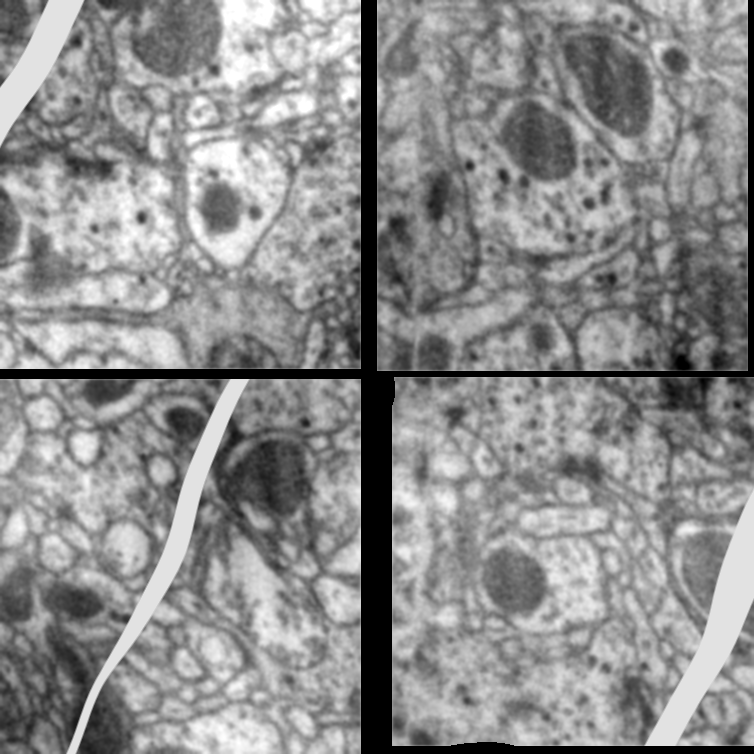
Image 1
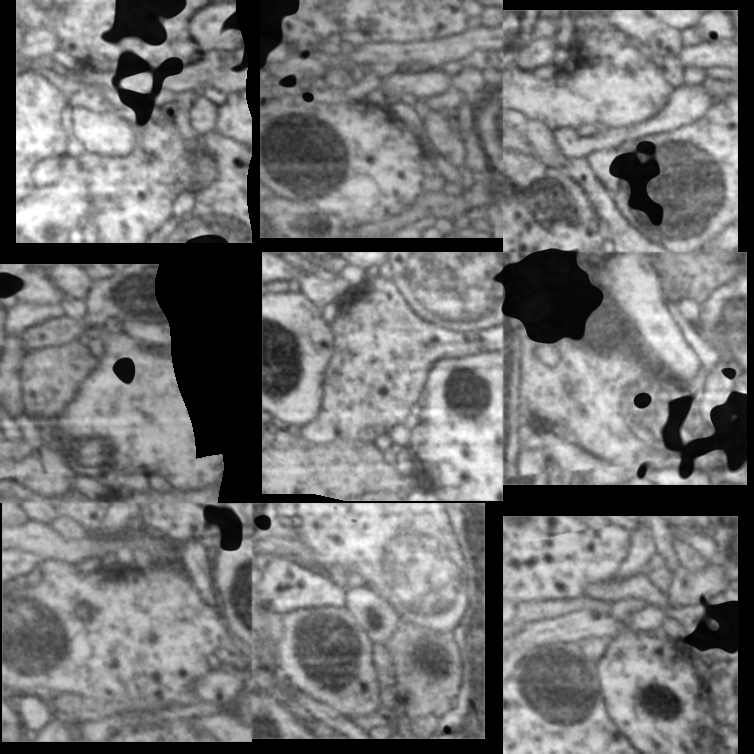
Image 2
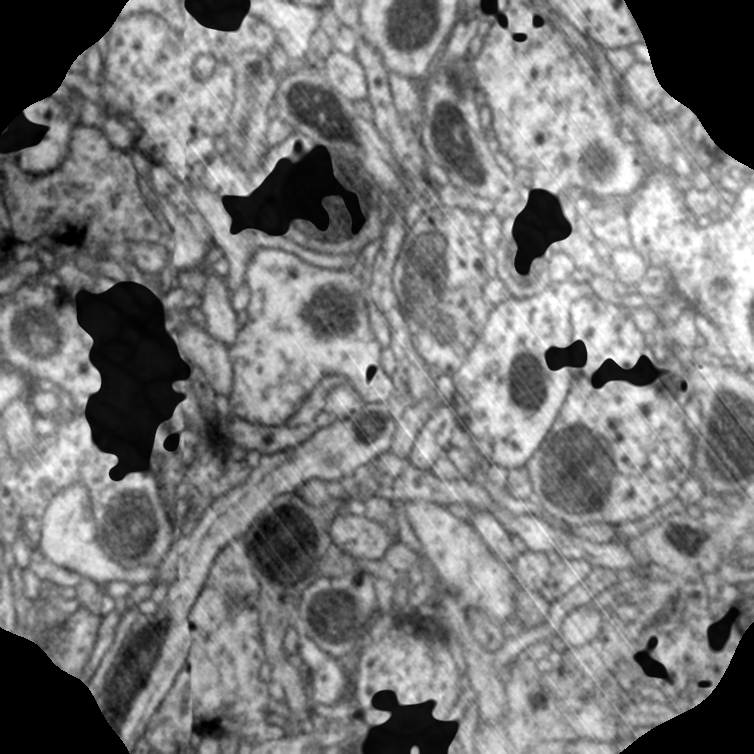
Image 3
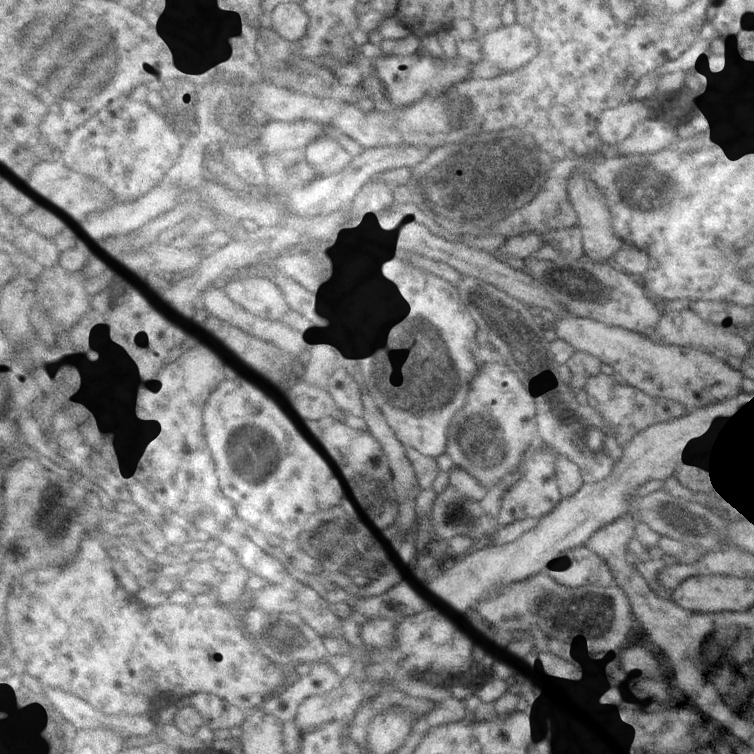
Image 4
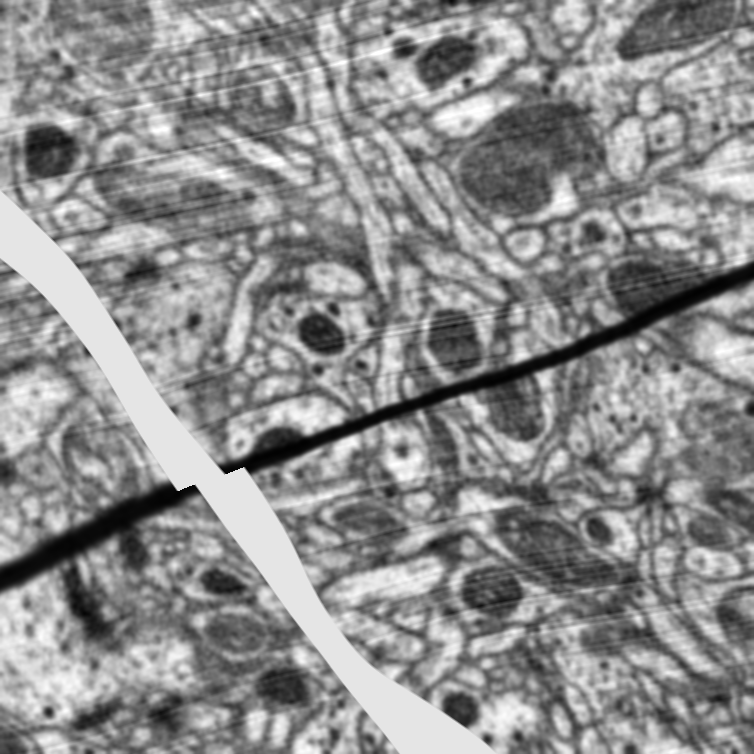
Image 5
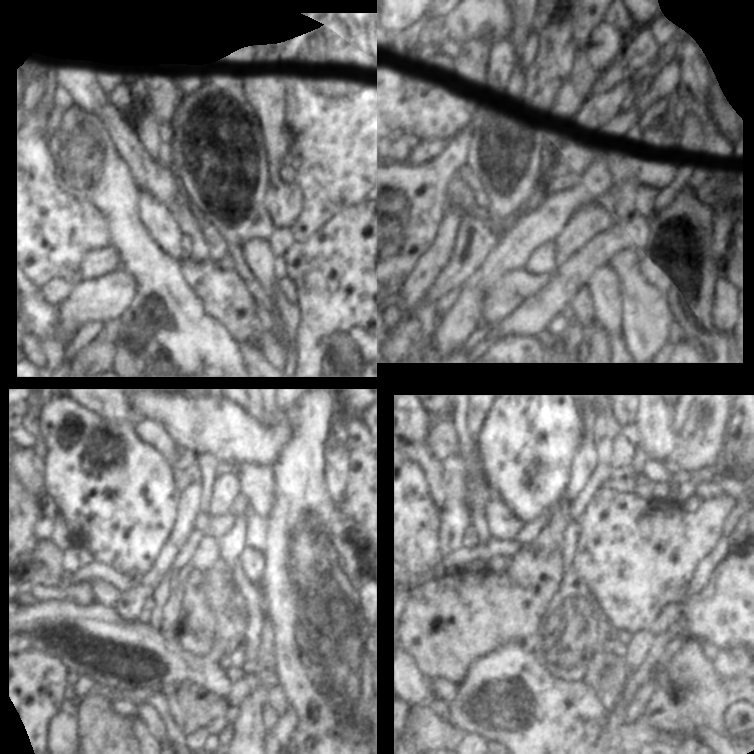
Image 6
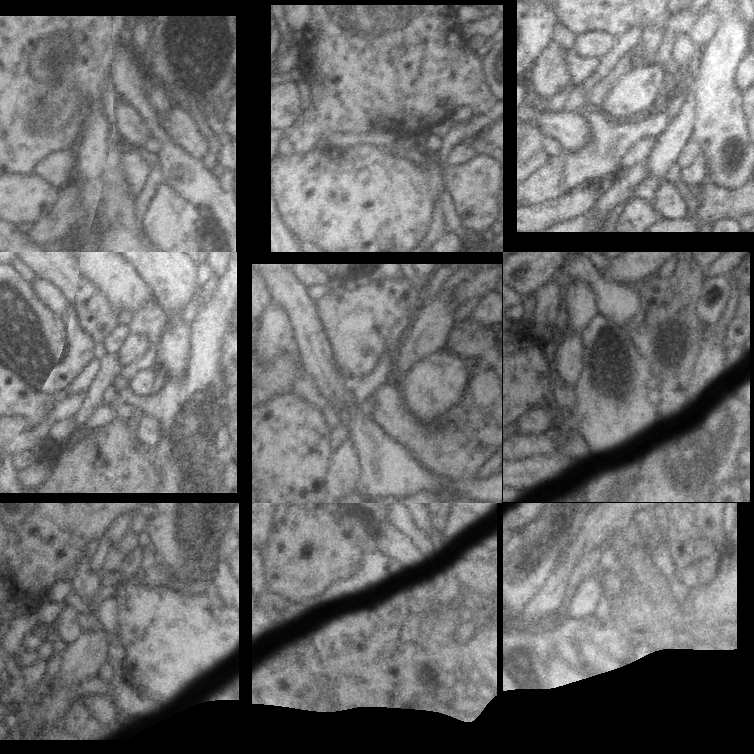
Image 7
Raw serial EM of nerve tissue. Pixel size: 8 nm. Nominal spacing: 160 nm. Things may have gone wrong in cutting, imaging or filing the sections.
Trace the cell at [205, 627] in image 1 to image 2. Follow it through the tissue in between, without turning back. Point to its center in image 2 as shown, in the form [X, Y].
[717, 25]

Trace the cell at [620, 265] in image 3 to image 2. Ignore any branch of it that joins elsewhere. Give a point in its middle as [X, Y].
[434, 82]

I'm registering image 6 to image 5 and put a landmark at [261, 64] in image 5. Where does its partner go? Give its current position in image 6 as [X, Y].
[177, 643]

